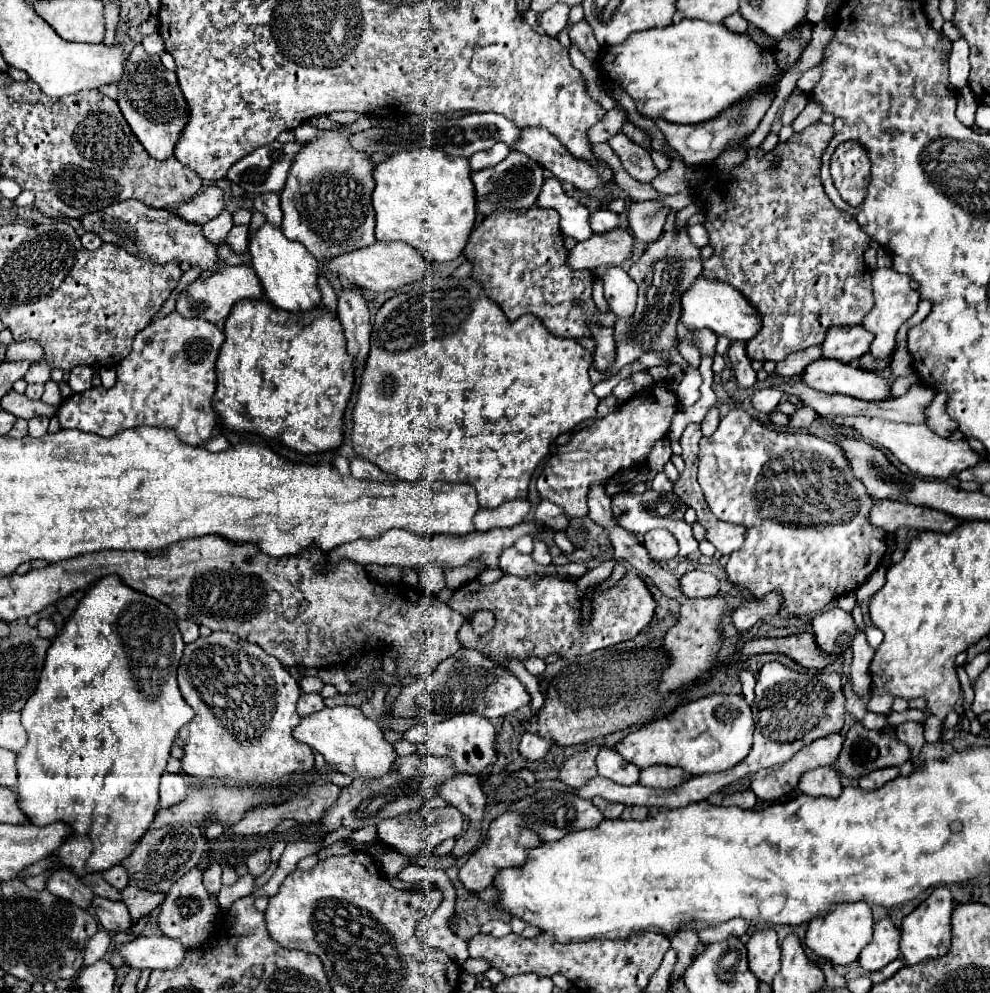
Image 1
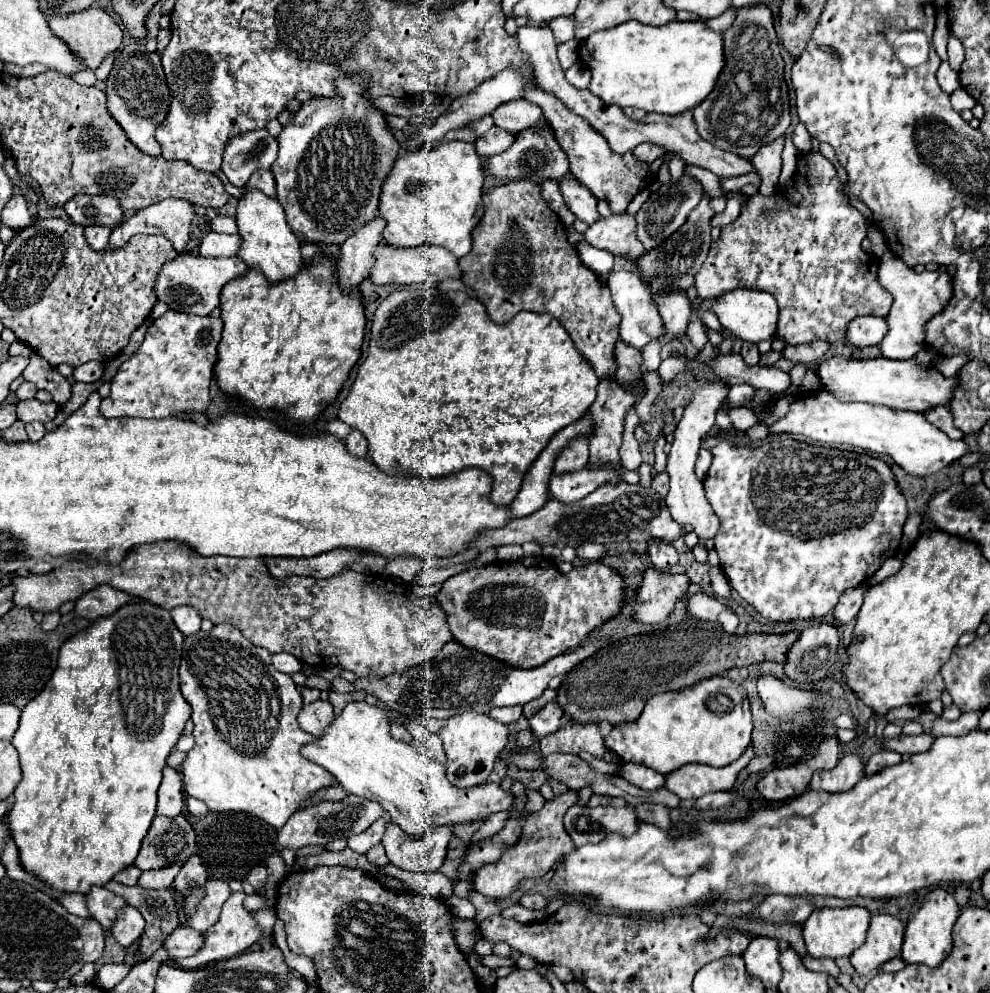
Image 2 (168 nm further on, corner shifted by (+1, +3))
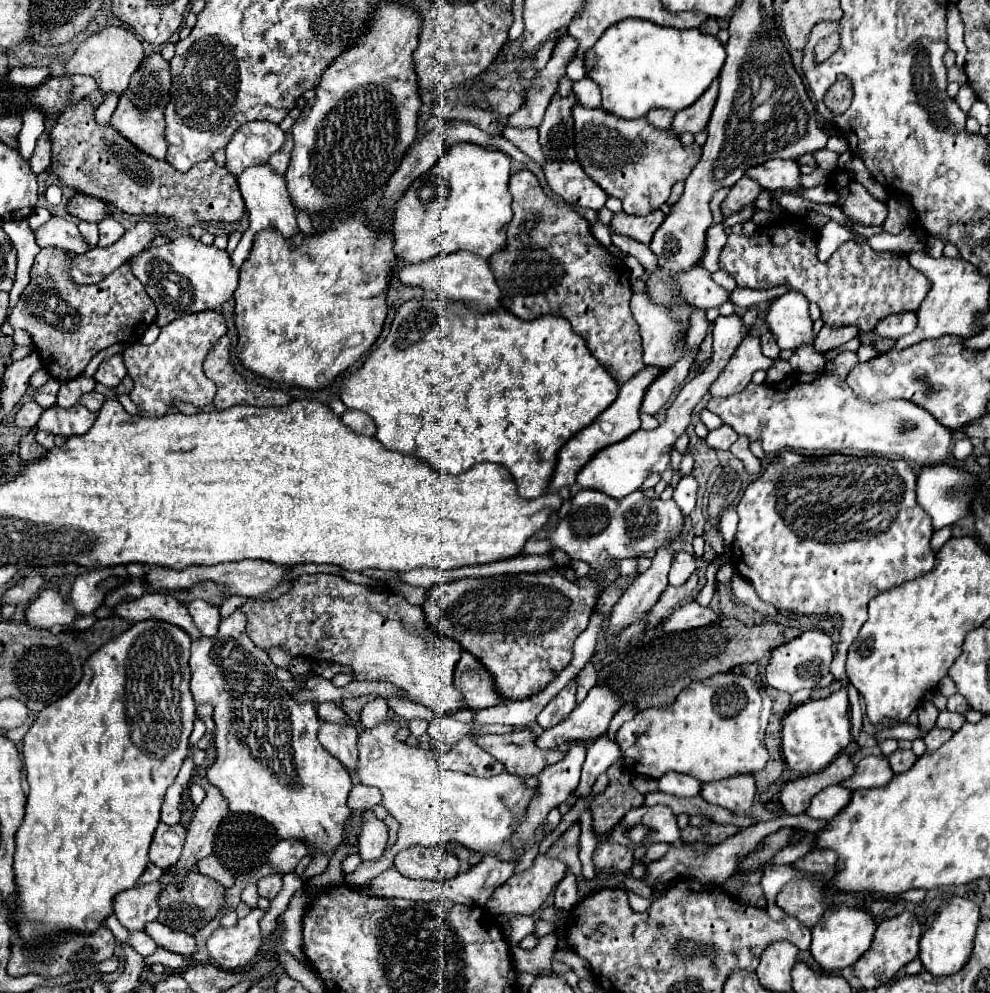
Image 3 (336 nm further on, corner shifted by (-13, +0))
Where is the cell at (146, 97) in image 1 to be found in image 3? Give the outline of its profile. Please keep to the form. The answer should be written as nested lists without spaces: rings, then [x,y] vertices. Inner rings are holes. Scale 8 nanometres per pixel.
[[[152,53],[142,63],[142,69],[138,69],[138,73],[132,77],[130,89],[126,89],[126,93],[120,97],[118,107],[112,115],[114,131],[118,131],[126,141],[130,141],[140,151],[156,159],[166,157],[166,141],[162,141],[162,109],[166,107],[168,87],[170,87],[168,61],[164,61],[160,53]]]

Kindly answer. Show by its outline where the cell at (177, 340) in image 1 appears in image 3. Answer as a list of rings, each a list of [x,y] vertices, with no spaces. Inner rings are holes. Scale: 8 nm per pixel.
[[[202,311],[194,315],[180,317],[170,325],[160,329],[158,339],[152,345],[134,343],[130,345],[126,355],[126,367],[130,377],[134,377],[134,389],[130,399],[144,411],[146,417],[162,417],[174,399],[188,401],[196,407],[212,405],[216,395],[216,385],[204,375],[202,363],[210,347],[226,335],[226,321],[220,311]]]

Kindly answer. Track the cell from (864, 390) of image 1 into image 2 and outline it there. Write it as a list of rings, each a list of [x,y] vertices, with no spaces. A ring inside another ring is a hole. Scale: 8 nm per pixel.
[[[882,356],[872,360],[828,358],[818,364],[816,372],[822,386],[840,398],[840,402],[868,402],[914,412],[924,412],[928,406],[938,404],[948,406],[948,398],[952,398],[952,386],[956,386],[956,378],[944,378],[934,368],[922,368],[914,362],[914,358],[904,362],[892,362]]]

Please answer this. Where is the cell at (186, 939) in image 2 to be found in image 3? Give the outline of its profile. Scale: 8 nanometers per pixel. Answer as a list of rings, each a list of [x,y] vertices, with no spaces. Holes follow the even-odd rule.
[[[254,909],[234,927],[220,927],[208,939],[212,963],[226,971],[244,969],[258,955],[258,947],[262,943],[258,921],[262,919],[262,915],[262,909]]]

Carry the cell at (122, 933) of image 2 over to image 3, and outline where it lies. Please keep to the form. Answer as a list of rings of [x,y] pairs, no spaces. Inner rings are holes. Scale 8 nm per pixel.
[[[152,921],[150,925],[144,927],[144,931],[164,949],[172,951],[172,953],[180,953],[180,955],[194,955],[196,953],[196,939],[194,935],[188,935],[184,931],[178,929],[170,929],[158,921]]]

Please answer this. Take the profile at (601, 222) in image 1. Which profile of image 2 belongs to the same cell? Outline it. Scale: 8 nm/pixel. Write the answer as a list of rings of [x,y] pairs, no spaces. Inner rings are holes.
[[[572,178],[572,180],[560,182],[560,192],[562,192],[566,206],[570,208],[570,212],[578,220],[582,220],[586,224],[600,220],[600,214],[598,214],[598,208],[596,208],[598,200],[592,196],[592,192],[586,186],[580,186],[580,182],[576,182]]]

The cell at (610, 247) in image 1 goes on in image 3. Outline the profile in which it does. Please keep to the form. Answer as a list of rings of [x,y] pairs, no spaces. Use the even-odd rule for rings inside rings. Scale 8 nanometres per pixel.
[[[620,211],[620,213],[614,215],[614,221],[612,221],[610,229],[614,233],[618,233],[618,235],[634,237],[640,243],[650,245],[652,235],[662,225],[662,221],[664,221],[664,213],[662,211],[654,211],[654,213],[644,215],[644,217],[634,217],[634,215],[628,215],[628,213]]]

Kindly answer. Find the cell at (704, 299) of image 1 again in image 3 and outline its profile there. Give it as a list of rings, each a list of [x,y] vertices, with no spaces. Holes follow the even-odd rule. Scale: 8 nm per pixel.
[[[788,291],[782,297],[774,299],[770,303],[766,321],[770,325],[770,331],[776,335],[780,349],[796,351],[802,345],[814,341],[814,321],[808,313],[808,299],[798,291]]]

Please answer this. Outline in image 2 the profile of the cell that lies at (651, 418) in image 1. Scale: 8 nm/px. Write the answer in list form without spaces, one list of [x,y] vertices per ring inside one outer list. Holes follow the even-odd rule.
[[[578,436],[578,438],[570,440],[564,450],[558,452],[552,474],[554,476],[572,474],[572,472],[582,470],[586,464],[588,464],[588,438]]]

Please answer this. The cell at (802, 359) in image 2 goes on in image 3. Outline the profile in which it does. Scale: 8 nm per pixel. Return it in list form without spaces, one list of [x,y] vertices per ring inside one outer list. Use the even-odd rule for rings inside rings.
[[[824,325],[822,331],[816,335],[814,339],[814,347],[818,351],[830,351],[834,347],[844,345],[846,341],[850,341],[852,337],[858,335],[858,327],[856,325],[844,325],[844,327],[830,327]]]

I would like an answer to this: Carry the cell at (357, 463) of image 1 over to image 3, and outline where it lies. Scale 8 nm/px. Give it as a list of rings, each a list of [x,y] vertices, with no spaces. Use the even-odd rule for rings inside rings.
[[[346,409],[342,413],[342,421],[354,429],[356,433],[362,433],[362,435],[374,435],[376,433],[376,425],[372,421],[372,417],[368,417],[368,413],[364,411],[352,411],[352,409]]]

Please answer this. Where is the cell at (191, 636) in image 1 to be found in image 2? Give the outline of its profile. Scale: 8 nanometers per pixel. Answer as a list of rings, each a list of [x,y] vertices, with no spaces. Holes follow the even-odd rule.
[[[182,606],[182,608],[174,608],[172,612],[172,620],[176,624],[176,628],[184,634],[184,636],[192,636],[200,630],[200,614],[196,610],[192,610],[190,606]]]

